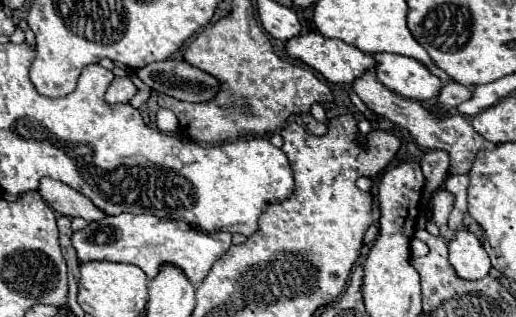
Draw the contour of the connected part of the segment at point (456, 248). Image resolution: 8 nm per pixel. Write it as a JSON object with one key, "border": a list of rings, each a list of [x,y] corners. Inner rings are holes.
{"border":[[[459,230],[449,240],[449,264],[463,280],[481,280],[491,270],[485,248],[469,230]]]}

